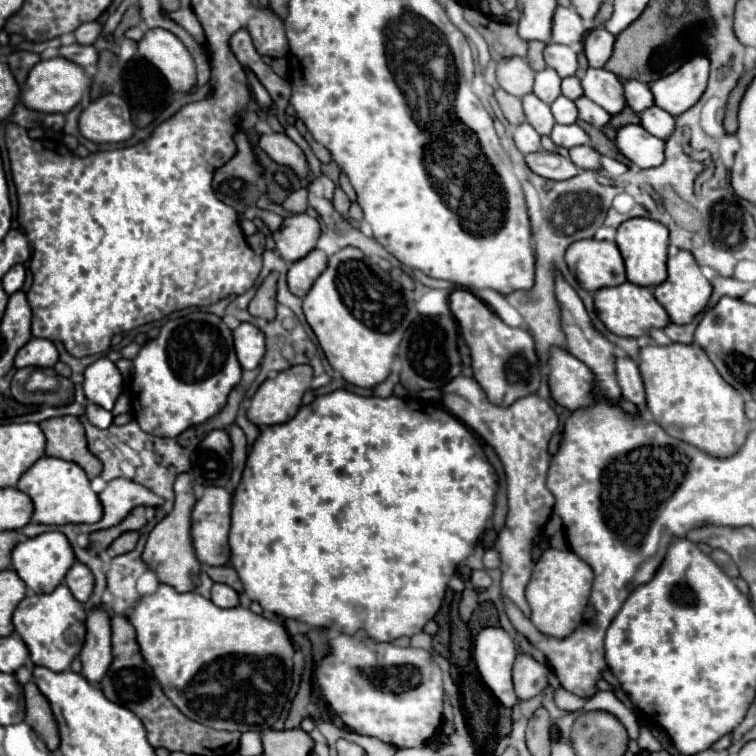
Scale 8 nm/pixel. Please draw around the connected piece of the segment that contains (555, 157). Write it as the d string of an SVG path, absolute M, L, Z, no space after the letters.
M548 151L528 153L526 163L536 175L540 175L544 179L564 181L564 179L570 179L580 173L580 169L570 159L566 159L558 153L548 153Z

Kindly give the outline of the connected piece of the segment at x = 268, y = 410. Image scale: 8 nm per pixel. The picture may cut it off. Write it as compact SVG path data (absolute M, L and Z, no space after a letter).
M294 365L278 373L274 379L266 379L252 397L252 405L246 413L248 421L258 427L288 423L296 415L302 395L310 389L310 383L310 365Z

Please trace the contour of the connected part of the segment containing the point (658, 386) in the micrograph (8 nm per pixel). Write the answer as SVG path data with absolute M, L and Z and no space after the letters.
M696 343L646 345L640 349L638 369L646 389L648 413L668 435L684 439L716 457L734 455L742 447L752 429L752 421L744 415L744 399L734 387L728 387L728 383L720 379L720 373Z

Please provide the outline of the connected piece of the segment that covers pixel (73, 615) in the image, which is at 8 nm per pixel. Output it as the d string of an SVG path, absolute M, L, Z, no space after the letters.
M60 583L52 593L36 595L28 593L14 611L12 623L26 643L30 651L30 659L34 665L48 667L52 671L66 671L72 659L80 653L84 635L86 635L86 611L84 607L72 597L68 587Z

